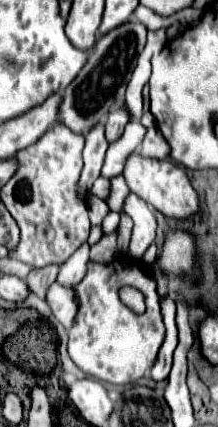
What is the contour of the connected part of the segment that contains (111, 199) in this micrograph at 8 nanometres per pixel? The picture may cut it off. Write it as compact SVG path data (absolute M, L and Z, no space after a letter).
M114 176L110 178L110 194L106 198L106 204L112 212L120 212L122 210L122 202L124 198L130 194L128 186L126 186L126 180L122 176Z

